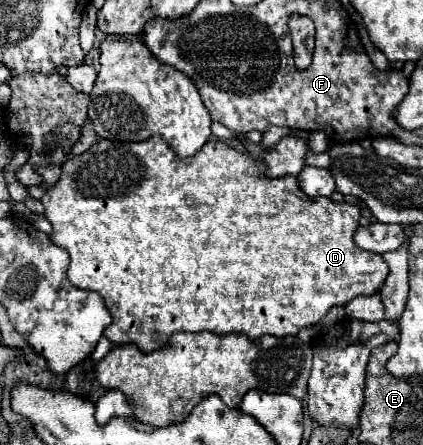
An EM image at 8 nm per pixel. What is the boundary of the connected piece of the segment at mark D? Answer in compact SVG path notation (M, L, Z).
M149 137L147 141L139 141L139 143L99 139L85 153L75 155L73 159L63 163L59 181L45 191L41 203L45 207L45 217L53 227L49 239L55 245L67 249L69 253L69 267L67 267L69 281L79 289L97 291L99 295L103 295L107 309L113 315L113 323L105 329L105 337L113 345L133 343L145 353L163 347L175 331L189 331L189 333L209 331L215 335L243 333L251 341L259 339L261 335L277 335L277 337L297 335L299 329L319 323L319 319L331 307L347 305L351 299L359 295L377 293L389 273L387 263L383 261L381 255L363 251L353 241L353 233L359 227L359 219L361 219L359 207L349 203L333 203L327 197L307 197L297 187L297 179L293 175L269 179L263 175L263 165L255 161L247 151L237 149L227 141L215 137L211 137L197 155L185 159L179 157L163 141L163 137Z

